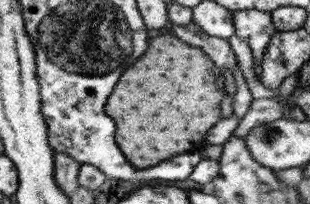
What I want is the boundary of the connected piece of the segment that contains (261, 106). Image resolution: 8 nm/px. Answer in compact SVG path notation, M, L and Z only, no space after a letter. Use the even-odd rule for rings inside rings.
M266 98L252 100L250 109L240 120L239 126L234 131L233 136L244 138L254 128L266 123L275 122L279 118L283 118L282 98L278 100L266 100Z

